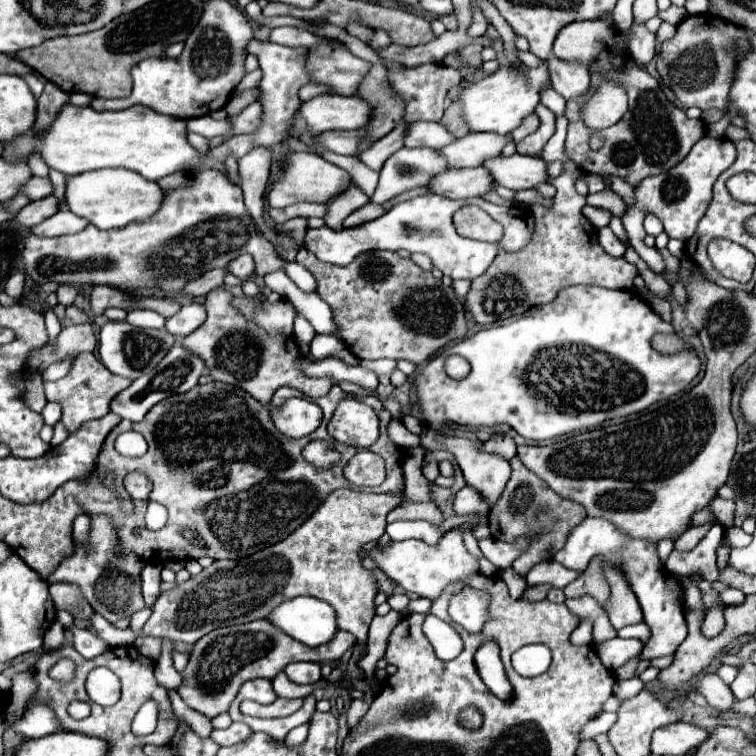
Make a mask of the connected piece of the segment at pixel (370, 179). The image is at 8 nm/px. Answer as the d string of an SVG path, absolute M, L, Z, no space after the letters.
M323 149L319 155L331 163L335 163L335 165L341 165L341 169L345 169L345 171L349 171L349 175L353 175L353 183L357 187L361 187L365 195L369 195L369 197L373 195L373 191L377 187L379 173L369 169L365 163L361 163L359 157L341 157L341 155L331 153L329 149Z

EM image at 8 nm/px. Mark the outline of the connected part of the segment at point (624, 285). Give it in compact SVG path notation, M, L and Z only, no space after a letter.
M557 117L555 135L545 145L541 157L545 161L561 161L563 175L549 181L557 187L553 207L531 207L531 213L535 217L535 233L531 243L517 253L501 253L493 261L493 265L473 281L465 297L465 305L469 307L469 313L479 325L493 325L501 319L521 315L535 305L553 301L559 289L577 283L601 285L607 289L633 289L633 277L637 275L637 267L623 257L617 259L607 255L597 243L597 229L581 213L585 197L575 191L579 167L565 155L565 137L567 117Z

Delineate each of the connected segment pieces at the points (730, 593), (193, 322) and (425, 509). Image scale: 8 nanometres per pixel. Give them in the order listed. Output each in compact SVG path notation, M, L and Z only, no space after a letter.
M725 589L725 591L721 591L719 593L719 603L721 605L725 605L725 607L729 607L729 605L739 605L745 601L746 595L741 593L739 589Z
M189 303L183 305L183 309L173 315L171 319L167 319L165 327L169 333L173 333L175 337L187 337L189 333L193 333L197 327L201 327L205 323L205 307L199 303Z
M403 503L395 507L389 515L387 521L399 521L399 519L425 519L433 523L435 527L443 525L443 513L435 503Z

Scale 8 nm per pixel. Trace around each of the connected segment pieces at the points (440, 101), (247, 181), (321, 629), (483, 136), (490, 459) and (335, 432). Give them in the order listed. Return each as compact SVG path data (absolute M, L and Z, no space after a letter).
M441 63L421 65L421 67L413 67L413 69L397 65L397 69L389 71L389 79L391 79L393 91L397 91L407 103L405 121L439 121L443 117L443 111L445 111L447 91L457 87L463 81L459 71L449 69Z
M253 147L247 155L239 159L239 175L241 175L241 189L245 195L245 205L255 219L259 231L269 241L279 239L279 231L271 229L263 221L263 195L269 183L271 173L271 149L267 147Z
M315 597L289 599L281 603L281 607L277 607L267 619L309 647L329 643L339 631L335 609Z
M469 133L457 143L443 147L441 153L453 163L471 163L467 167L479 167L483 161L491 157L499 157L503 147L511 141L511 135L497 135L497 133Z
M425 427L423 433L421 433L421 445L429 451L435 451L435 449L445 449L445 451L451 451L457 459L457 465L461 467L463 475L465 475L465 481L475 487L491 505L501 497L509 477L511 477L511 467L509 467L509 461L503 459L501 455L491 455L483 449L479 449L479 441L473 441L473 439L465 439L465 437L449 437L449 435L441 435L439 431L431 429L431 427Z
M345 397L339 401L327 431L339 443L367 449L379 437L379 417L373 407L365 405L361 399Z

